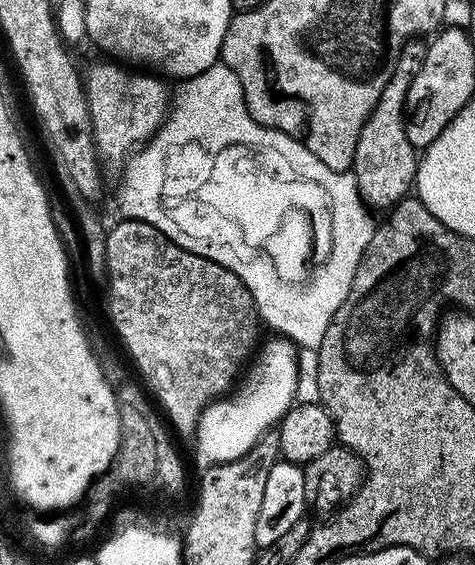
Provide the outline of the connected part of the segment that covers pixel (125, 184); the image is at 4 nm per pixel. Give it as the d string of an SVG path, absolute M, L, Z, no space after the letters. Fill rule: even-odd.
M218 61L213 67L201 73L201 75L196 75L194 78L187 80L181 87L184 88L182 88L177 95L175 92L174 98L171 100L170 110L163 125L161 125L159 131L157 131L146 144L146 146L148 146L148 155L168 155L168 159L160 159L160 163L156 163L156 167L152 167L152 171L160 171L160 179L164 179L164 187L140 187L140 195L136 195L136 163L132 162L129 158L127 162L123 164L124 176L120 179L121 212L119 214L126 219L137 219L138 221L146 221L150 225L154 225L159 231L166 233L166 237L170 237L170 241L174 241L183 247L188 243L192 243L192 251L194 253L198 253L207 259L218 261L223 267L234 272L235 275L237 273L242 273L242 278L240 279L246 285L246 289L250 289L250 293L256 302L256 307L260 311L261 320L263 320L267 326L269 323L269 325L276 330L273 332L275 332L277 336L291 339L293 344L300 349L303 349L303 347L319 349L322 345L322 337L326 337L326 329L330 329L334 313L338 313L342 301L346 301L346 297L350 293L352 282L356 276L356 270L362 261L366 245L370 245L370 237L374 230L374 222L372 223L371 217L367 215L369 212L366 210L365 204L360 198L360 190L356 184L356 176L346 171L331 171L330 169L326 169L326 165L322 165L322 161L318 161L318 157L314 157L314 153L310 153L310 149L306 149L301 143L294 141L286 133L258 125L258 121L254 121L254 117L250 117L250 113L246 109L244 90L238 81L238 77L222 61ZM190 119L208 119L206 133L210 137L217 139L216 143L228 145L229 147L227 151L222 151L222 153L220 153L218 165L216 165L216 169L214 169L214 173L212 173L212 179L210 179L208 185L204 185L204 189L200 191L200 199L208 201L208 219L198 219L198 227L194 227L194 223L188 223L188 235L184 237L184 235L180 233L178 225L176 225L176 221L168 221L172 215L168 215L166 209L164 209L164 213L160 211L160 207L158 207L158 197L162 197L162 195L164 195L164 197L170 197L170 195L180 193L180 191L178 191L178 189L180 189L180 179L182 179L180 175L184 175L184 171L178 173L178 155L184 155L184 153L190 151ZM228 179L230 182L236 183L237 187L236 200L232 203L232 211L228 211ZM272 231L280 231L280 240L278 240L277 243L276 235ZM236 241L238 241L238 243L240 243L240 241L248 241L248 243L250 243L248 251L244 253L244 261L242 261L238 267L236 267Z

